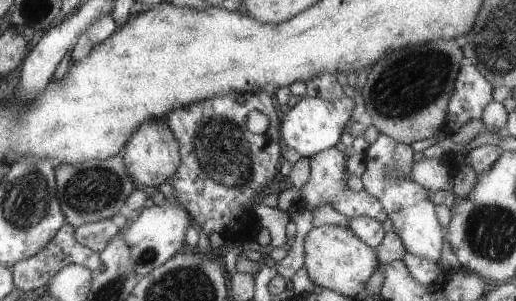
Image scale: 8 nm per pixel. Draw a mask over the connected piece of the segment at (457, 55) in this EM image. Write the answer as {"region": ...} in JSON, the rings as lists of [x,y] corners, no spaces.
{"region":[[[450,39],[390,51],[374,63],[363,81],[361,99],[377,133],[410,145],[414,141],[431,138],[440,130],[448,117],[447,103],[462,57],[460,47]]]}

